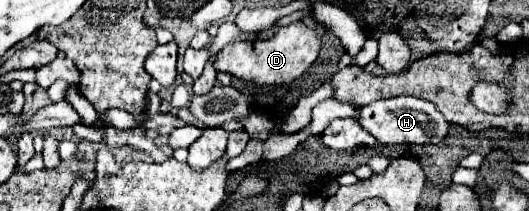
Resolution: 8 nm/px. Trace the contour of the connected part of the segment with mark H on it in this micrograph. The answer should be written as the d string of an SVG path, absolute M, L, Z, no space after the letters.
M398 96L390 100L376 100L358 110L356 122L370 132L380 144L438 144L446 136L448 122L426 100L412 96Z

